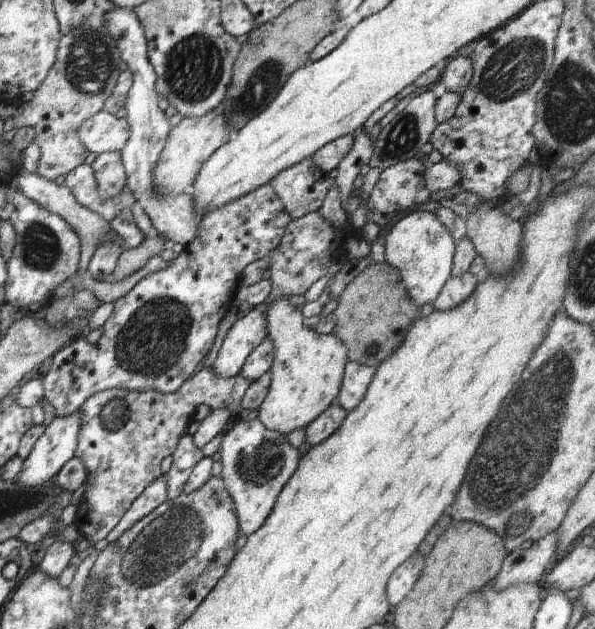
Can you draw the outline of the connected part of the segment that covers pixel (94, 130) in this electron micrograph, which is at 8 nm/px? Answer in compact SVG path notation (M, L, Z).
M106 110L89 117L78 129L78 139L88 153L121 152L130 137L130 127L125 118L118 118Z

